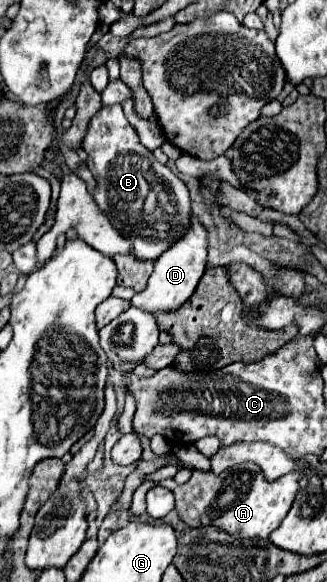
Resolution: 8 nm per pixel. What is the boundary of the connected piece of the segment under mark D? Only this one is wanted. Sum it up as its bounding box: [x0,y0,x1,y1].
[130,217,208,313]

